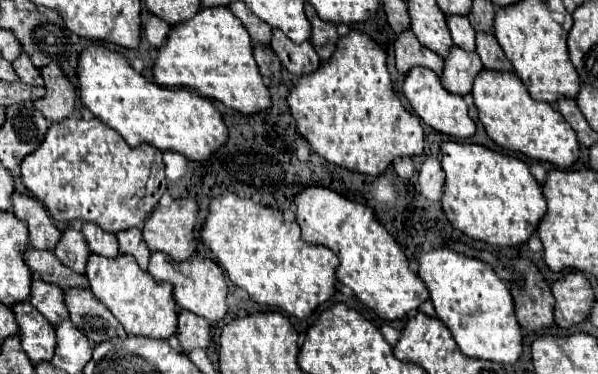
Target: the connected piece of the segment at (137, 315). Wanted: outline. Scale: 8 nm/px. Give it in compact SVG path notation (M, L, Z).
M91 255L87 263L87 277L91 283L93 295L105 303L105 307L119 319L119 323L125 327L127 335L145 335L153 339L169 339L177 331L177 303L173 299L173 285L171 283L161 283L155 281L147 271L141 271L137 261L131 255L119 255L119 257L101 257L101 255Z

